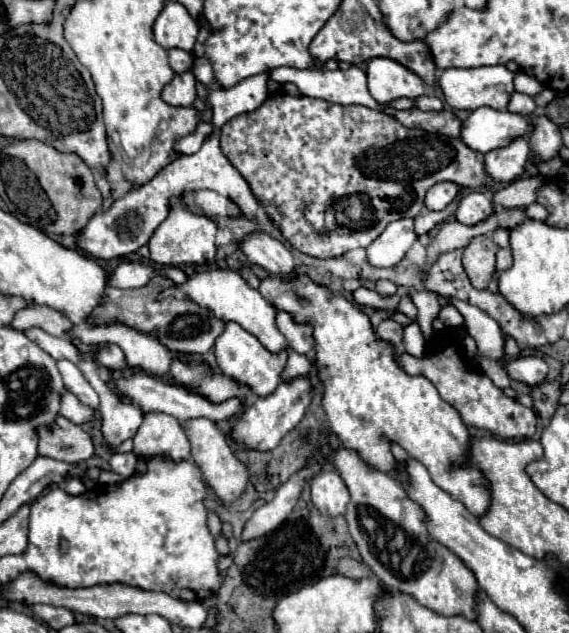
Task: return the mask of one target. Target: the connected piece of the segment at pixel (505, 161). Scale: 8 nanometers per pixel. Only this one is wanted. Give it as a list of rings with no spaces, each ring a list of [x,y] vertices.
[[[517,137],[507,147],[489,151],[485,155],[485,169],[495,181],[509,183],[523,173],[527,163],[527,153],[529,153],[527,139]]]

